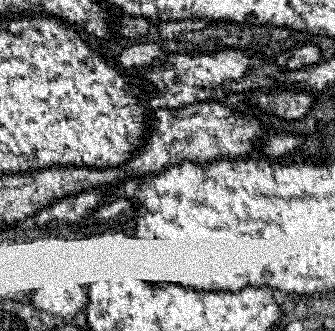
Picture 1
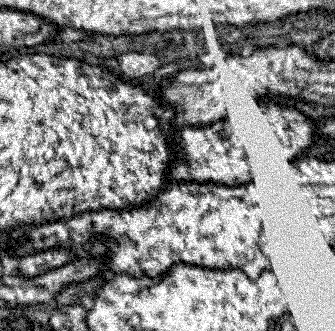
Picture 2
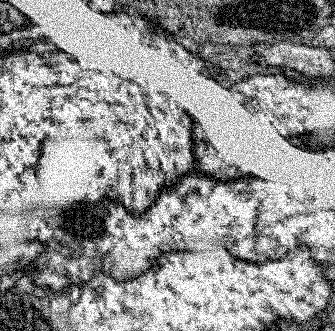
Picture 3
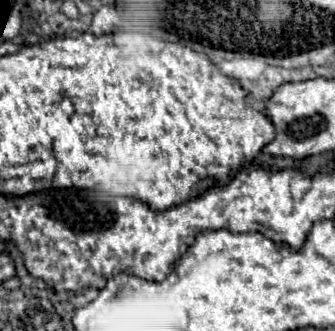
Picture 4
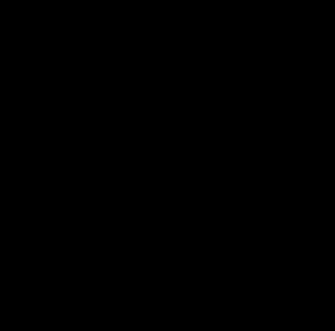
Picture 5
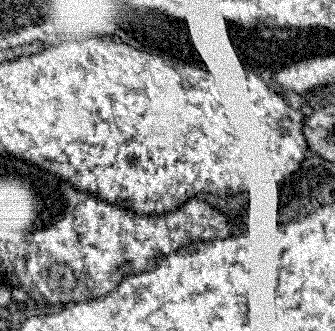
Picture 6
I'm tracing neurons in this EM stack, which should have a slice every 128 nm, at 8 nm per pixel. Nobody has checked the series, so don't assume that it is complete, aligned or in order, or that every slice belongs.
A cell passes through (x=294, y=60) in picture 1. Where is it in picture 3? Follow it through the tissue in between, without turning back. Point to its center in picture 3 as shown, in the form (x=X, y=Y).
(x=329, y=38)

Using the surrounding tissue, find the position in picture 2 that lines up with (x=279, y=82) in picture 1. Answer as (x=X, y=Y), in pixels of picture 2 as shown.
(x=299, y=86)

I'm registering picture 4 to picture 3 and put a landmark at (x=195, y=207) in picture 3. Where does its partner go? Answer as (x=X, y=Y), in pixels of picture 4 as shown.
(x=226, y=189)

